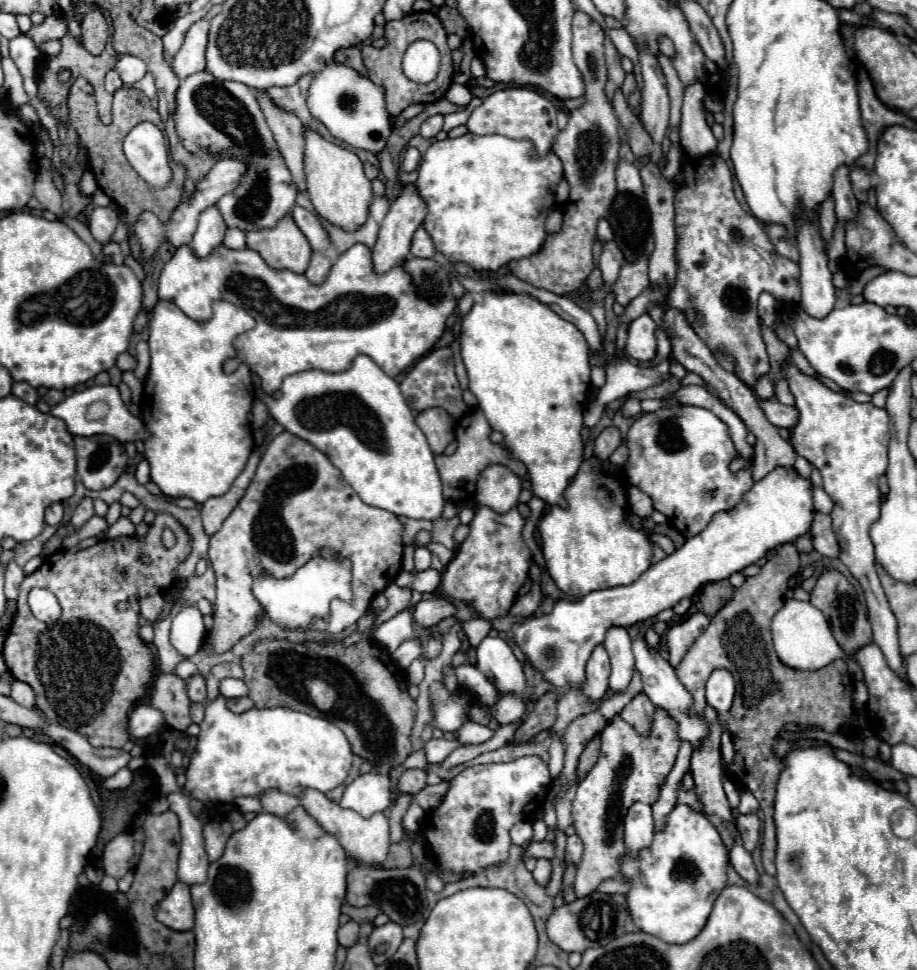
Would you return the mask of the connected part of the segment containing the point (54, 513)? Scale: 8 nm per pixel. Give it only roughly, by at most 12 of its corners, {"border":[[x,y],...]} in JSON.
{"border":[[60,503],[46,509],[46,523],[56,527],[62,523],[64,509]]}

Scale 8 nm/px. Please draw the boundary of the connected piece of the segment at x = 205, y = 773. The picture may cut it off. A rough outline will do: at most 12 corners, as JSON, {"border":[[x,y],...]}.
{"border":[[208,703],[168,795],[182,833],[178,879],[210,865],[192,801],[344,783],[352,747],[322,717],[286,707],[236,715]]}

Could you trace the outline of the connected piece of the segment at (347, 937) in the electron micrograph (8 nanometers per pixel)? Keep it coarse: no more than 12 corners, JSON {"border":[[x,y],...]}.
{"border":[[348,921],[338,929],[338,943],[342,947],[356,945],[360,927]]}

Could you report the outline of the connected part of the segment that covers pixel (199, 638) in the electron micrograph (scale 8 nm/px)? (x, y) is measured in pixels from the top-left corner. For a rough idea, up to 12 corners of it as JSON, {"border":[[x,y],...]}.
{"border":[[184,607],[172,621],[170,641],[184,657],[206,639],[198,607]]}

